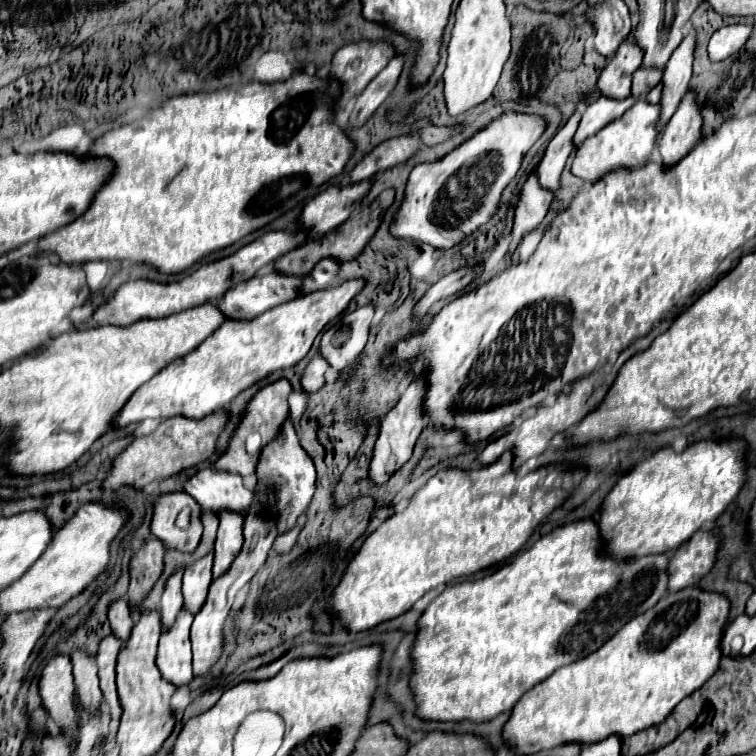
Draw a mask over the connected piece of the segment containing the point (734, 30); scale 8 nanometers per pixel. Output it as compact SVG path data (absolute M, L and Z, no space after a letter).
M726 25L726 27L718 29L710 37L710 43L708 43L710 61L724 61L726 57L730 57L738 49L742 49L746 39L750 37L750 33L752 33L752 27L748 27L748 25Z

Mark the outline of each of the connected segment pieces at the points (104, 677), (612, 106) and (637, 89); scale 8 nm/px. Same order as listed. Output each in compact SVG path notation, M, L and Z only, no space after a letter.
M108 635L102 639L100 649L98 649L98 677L100 677L100 689L104 693L104 701L110 707L110 731L116 731L120 725L120 715L122 707L118 701L118 691L116 691L116 659L120 653L122 641L114 635Z
M600 95L596 101L592 101L588 107L586 107L586 111L584 111L584 115L582 115L582 121L580 121L580 125L578 125L578 129L576 129L576 133L574 133L574 145L578 145L578 143L582 143L584 139L588 139L588 137L592 137L596 131L600 131L604 125L608 125L610 121L614 121L614 119L618 119L630 105L634 105L636 101L632 99L632 97L628 97L628 99L624 99L624 101L614 101L614 99L610 99L610 97L604 97L604 95Z
M638 69L632 79L632 93L630 95L636 99L648 95L648 91L654 89L654 85L658 85L660 79L662 79L660 69Z

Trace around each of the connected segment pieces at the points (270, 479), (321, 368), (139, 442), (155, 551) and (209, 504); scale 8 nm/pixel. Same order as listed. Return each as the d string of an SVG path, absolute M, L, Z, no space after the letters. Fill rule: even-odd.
M286 425L282 429L282 435L278 441L272 441L272 445L266 445L260 453L258 461L258 485L256 485L256 499L264 505L270 505L270 515L274 515L276 521L286 523L286 529L292 529L298 523L298 517L306 513L310 507L314 493L316 493L316 467L312 457L300 447L300 441L292 429L292 425ZM288 473L290 477L282 477ZM294 479L294 485L290 483Z
M316 355L310 361L310 365L304 369L304 373L302 373L302 387L304 387L304 391L308 391L308 393L320 391L324 381L326 381L324 375L326 375L328 369L330 369L328 361L322 355Z
M228 411L212 413L204 419L190 419L182 415L166 419L166 423L162 423L154 433L136 437L128 445L128 449L114 459L110 473L102 483L104 489L118 489L120 485L132 485L136 489L142 489L156 479L170 477L174 473L180 473L182 469L188 469L206 461L210 455L214 455L216 441L220 433L226 429L228 421L230 421Z
M156 537L150 539L132 559L130 563L130 605L138 605L144 601L164 569L164 545Z
M210 467L200 469L188 479L184 491L192 495L202 511L236 511L242 513L252 505L252 489L248 489L240 475L214 471Z

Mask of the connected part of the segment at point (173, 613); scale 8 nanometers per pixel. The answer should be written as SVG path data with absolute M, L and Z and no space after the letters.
M178 569L178 573L174 573L168 583L166 583L166 591L162 595L162 605L160 605L160 615L162 615L162 625L164 627L172 627L176 623L178 613L184 607L182 601L182 569Z

